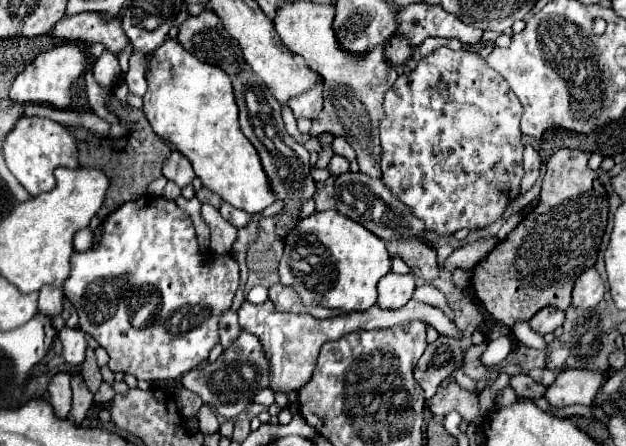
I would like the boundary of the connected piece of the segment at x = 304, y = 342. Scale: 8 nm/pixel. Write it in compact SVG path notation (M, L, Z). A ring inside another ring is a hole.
M244 301L244 305L238 311L240 317L240 327L248 333L254 333L256 337L260 337L266 355L270 357L270 389L272 391L298 391L312 375L312 369L316 365L316 357L318 357L318 349L326 343L326 341L334 341L340 339L352 331L370 331L370 329L382 329L382 327L394 327L402 321L412 321L412 319L420 319L432 327L436 327L436 331L440 335L448 335L448 337L460 337L456 325L448 319L448 315L442 309L430 307L426 303L420 301L408 301L402 309L380 309L378 305L370 307L368 311L352 311L340 317L332 317L332 319L316 319L312 315L298 315L298 313L282 313L274 309L272 301L266 301L262 305L254 305L250 301Z

